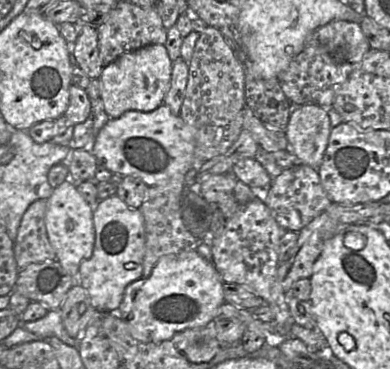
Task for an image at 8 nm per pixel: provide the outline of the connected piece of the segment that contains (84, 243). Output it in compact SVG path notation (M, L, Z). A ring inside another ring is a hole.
M69 178L53 189L52 195L46 200L45 225L49 242L52 245L57 261L61 264L67 274L75 276L79 272L79 267L84 260L89 259L95 245L95 228L93 223L92 206L90 206L81 194L77 191L76 186L69 181Z

